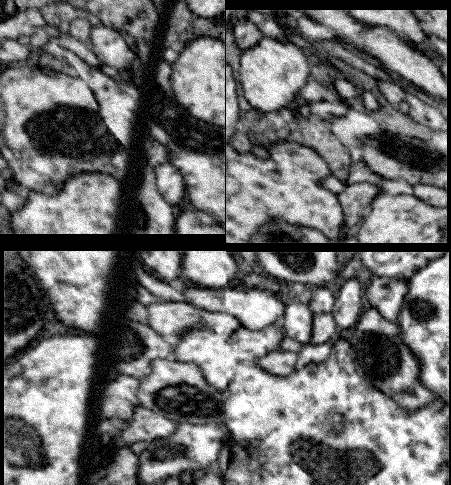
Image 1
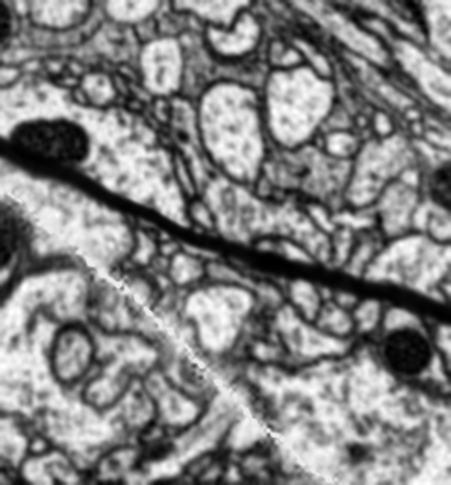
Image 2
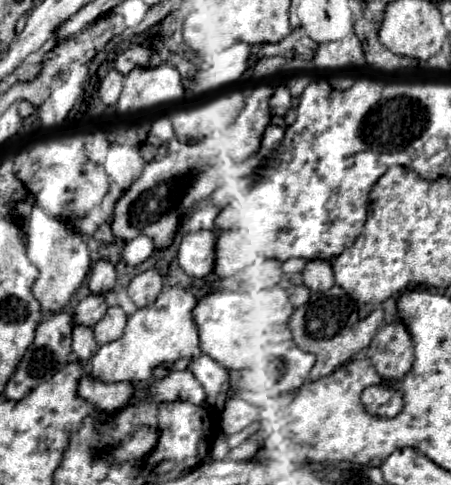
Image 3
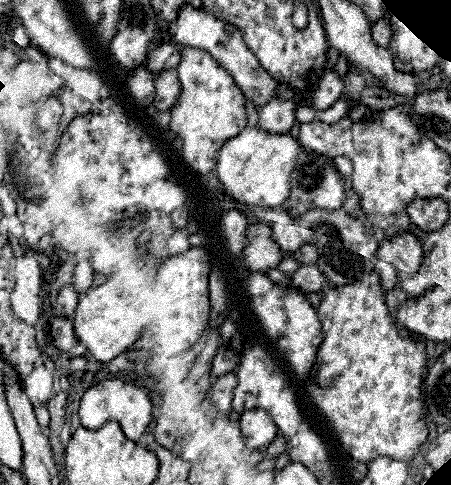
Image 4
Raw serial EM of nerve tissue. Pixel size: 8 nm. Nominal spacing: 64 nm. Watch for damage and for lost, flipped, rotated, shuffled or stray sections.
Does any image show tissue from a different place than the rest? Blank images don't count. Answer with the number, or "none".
none

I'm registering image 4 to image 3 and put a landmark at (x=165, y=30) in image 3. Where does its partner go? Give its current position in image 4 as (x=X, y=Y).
(x=70, y=384)

